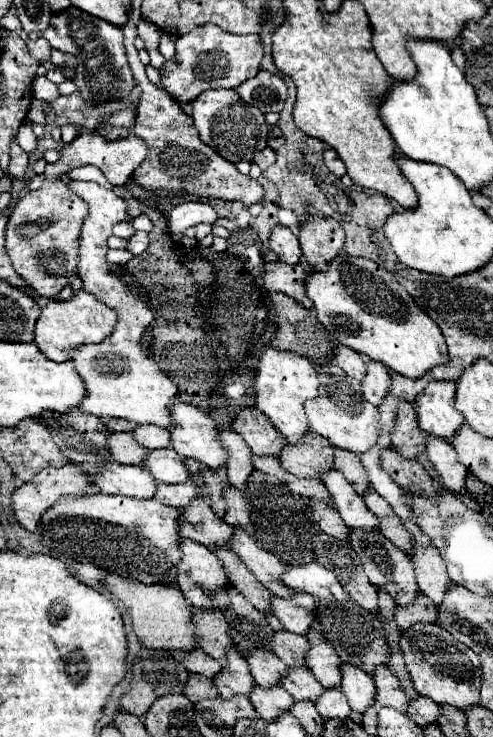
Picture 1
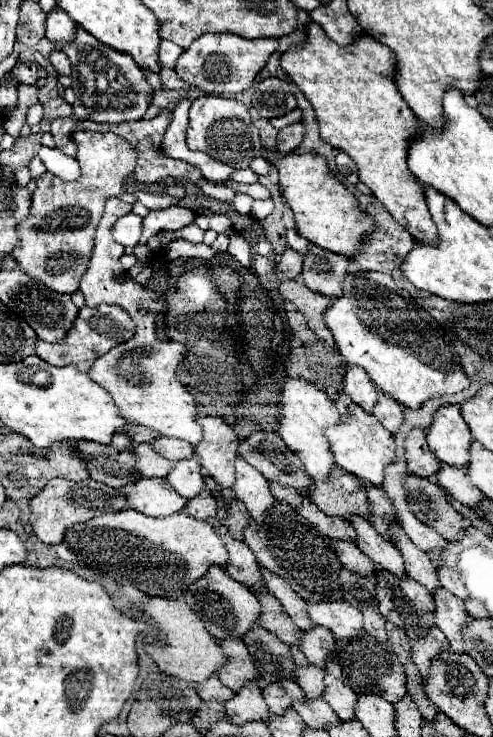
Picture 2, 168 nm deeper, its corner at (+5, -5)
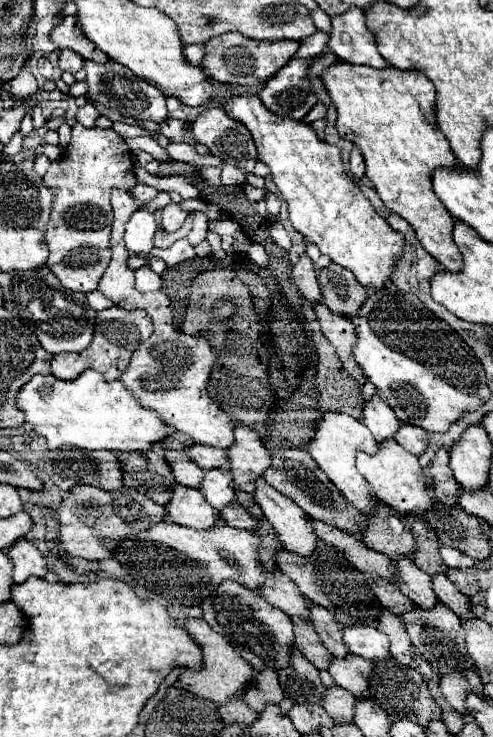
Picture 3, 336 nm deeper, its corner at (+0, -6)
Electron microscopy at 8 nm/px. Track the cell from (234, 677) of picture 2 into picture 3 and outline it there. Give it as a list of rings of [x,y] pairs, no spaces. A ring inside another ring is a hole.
[[[265,669],[265,671],[257,673],[255,683],[249,685],[245,691],[241,691],[239,697],[257,713],[261,713],[267,707],[267,703],[279,705],[283,701],[283,689],[279,685],[277,671]]]

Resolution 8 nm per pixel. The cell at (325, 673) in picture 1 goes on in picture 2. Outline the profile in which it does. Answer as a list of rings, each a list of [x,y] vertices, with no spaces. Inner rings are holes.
[[[328,658],[326,660],[326,666],[324,666],[324,694],[322,698],[332,706],[332,710],[342,718],[342,720],[348,720],[348,718],[354,718],[354,702],[356,702],[356,692],[348,686],[340,666]]]

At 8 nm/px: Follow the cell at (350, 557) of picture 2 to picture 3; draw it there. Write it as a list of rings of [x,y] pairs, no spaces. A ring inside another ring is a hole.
[[[371,583],[371,589],[375,597],[381,601],[381,605],[397,617],[403,617],[407,611],[415,607],[413,601],[409,601],[397,587],[389,587],[389,583]]]

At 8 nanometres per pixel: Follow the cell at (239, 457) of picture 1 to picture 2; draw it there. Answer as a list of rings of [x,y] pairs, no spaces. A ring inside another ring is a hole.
[[[236,456],[236,482],[232,490],[236,498],[246,504],[254,520],[260,520],[274,502],[274,496],[268,490],[266,478],[240,456]]]

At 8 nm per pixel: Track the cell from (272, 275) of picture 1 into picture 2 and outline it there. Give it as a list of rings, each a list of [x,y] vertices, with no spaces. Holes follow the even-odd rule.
[[[280,280],[280,286],[278,286],[278,292],[284,300],[296,304],[296,308],[304,314],[308,326],[328,344],[334,348],[334,338],[332,334],[328,332],[328,328],[324,326],[324,320],[322,320],[322,312],[330,306],[330,300],[328,296],[324,294],[318,294],[314,290],[310,290],[308,286],[296,282],[296,280]]]

